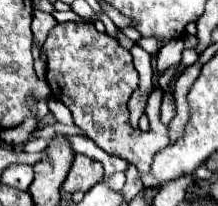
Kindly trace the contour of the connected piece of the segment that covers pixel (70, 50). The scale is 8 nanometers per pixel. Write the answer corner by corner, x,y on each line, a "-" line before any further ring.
85,21
57,23
43,43
43,51
47,55
47,81
53,91
51,95
71,109
75,125
109,155
133,163
139,169
145,187
157,187
157,180
150,174
151,161
153,155
169,143
167,127
160,121
163,94
160,89
154,89
148,99
146,115
151,129
144,132
131,127
127,101
139,85
139,73
133,67
131,53
123,49
115,37
99,33
93,23

